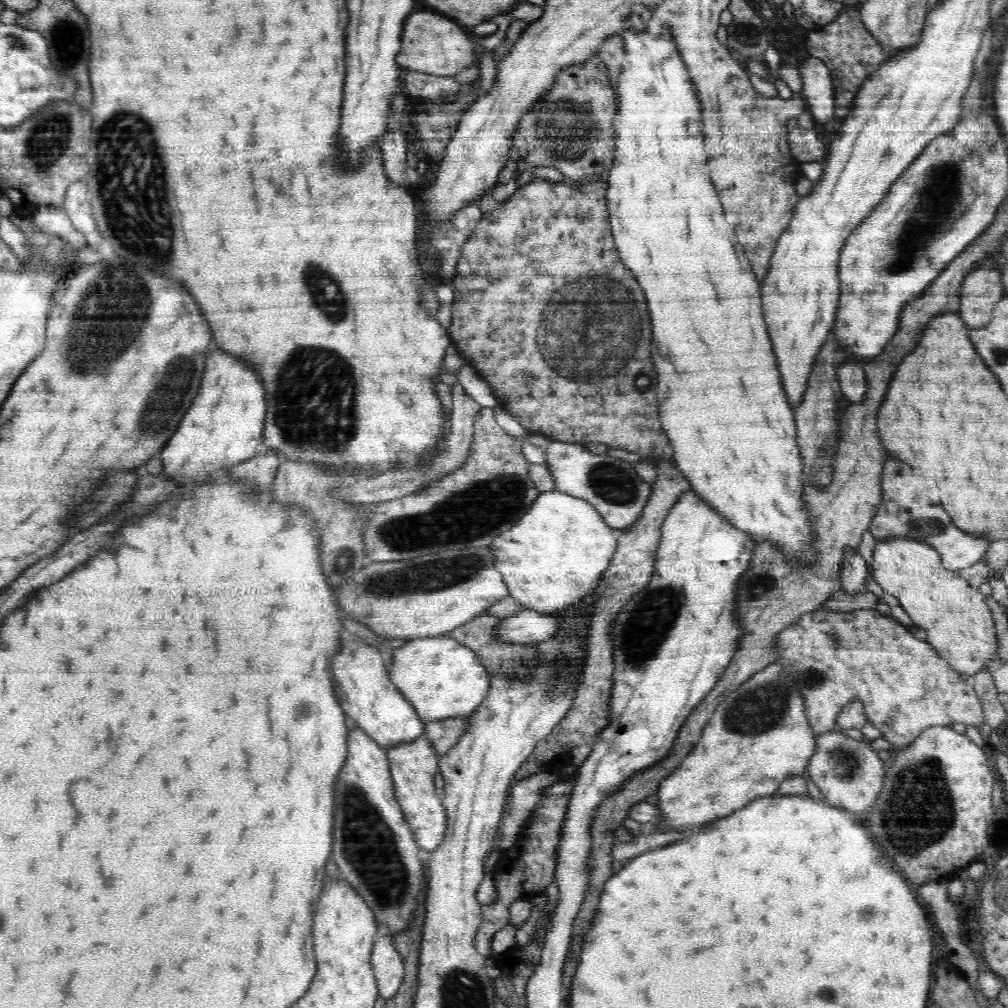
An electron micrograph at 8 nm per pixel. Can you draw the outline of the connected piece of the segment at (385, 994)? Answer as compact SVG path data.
M377 935L370 958L377 982L377 994L384 1000L396 996L404 978L403 957L391 942L392 935Z

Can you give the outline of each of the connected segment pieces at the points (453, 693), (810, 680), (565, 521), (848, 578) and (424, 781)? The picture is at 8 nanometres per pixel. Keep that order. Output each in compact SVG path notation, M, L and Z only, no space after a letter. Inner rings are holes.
M451 637L408 640L394 650L392 662L390 680L424 722L468 717L490 690L490 674L478 662L476 653Z
M820 607L804 613L796 623L778 635L775 645L779 653L772 663L781 664L783 670L795 678L806 705L808 726L815 734L834 731L838 715L852 700L863 704L867 719L880 730L884 739L899 749L908 746L926 728L950 727L954 723L979 728L985 722L982 704L971 681L940 658L931 644L914 638L910 628L902 626L898 620L880 615L874 608L828 612Z
M540 492L516 524L489 545L510 597L523 608L554 614L576 605L599 586L622 532L610 528L587 501L566 492Z
M845 548L843 554L844 566L840 572L840 585L842 593L860 595L866 593L866 581L871 572L869 564L854 549Z
M416 738L412 742L396 744L386 750L386 756L390 763L390 775L392 775L392 787L396 793L396 801L400 803L404 819L408 827L414 833L416 843L421 848L425 856L428 856L443 844L446 836L446 811L436 786L434 776L439 771L439 754L434 751L430 741L424 738Z

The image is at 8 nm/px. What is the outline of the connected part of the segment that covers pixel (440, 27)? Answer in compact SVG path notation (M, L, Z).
M420 10L412 12L404 22L396 62L410 71L452 77L474 64L477 65L474 63L474 51L470 35L465 34L454 20L443 14Z

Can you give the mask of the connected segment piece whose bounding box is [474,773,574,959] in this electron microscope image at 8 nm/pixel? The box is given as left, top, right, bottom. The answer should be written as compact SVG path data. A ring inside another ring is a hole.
M567 773L558 783L547 788L543 792L541 801L530 812L527 824L521 828L516 843L501 851L501 858L495 870L492 871L494 881L496 881L496 902L481 904L482 921L474 940L480 956L485 959L493 957L490 954L492 936L510 923L509 908L512 902L519 898L530 901L538 891L544 891L555 876L555 850L560 843L560 832L573 786L571 775Z

